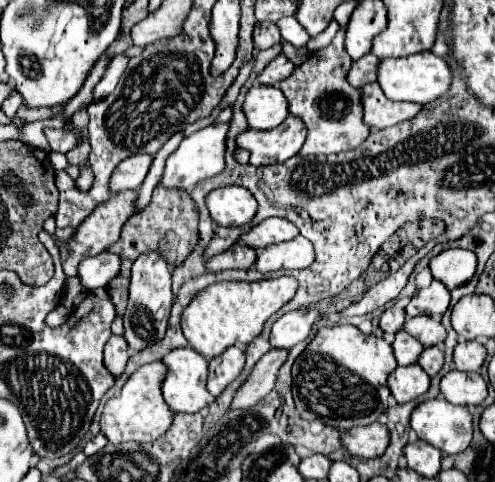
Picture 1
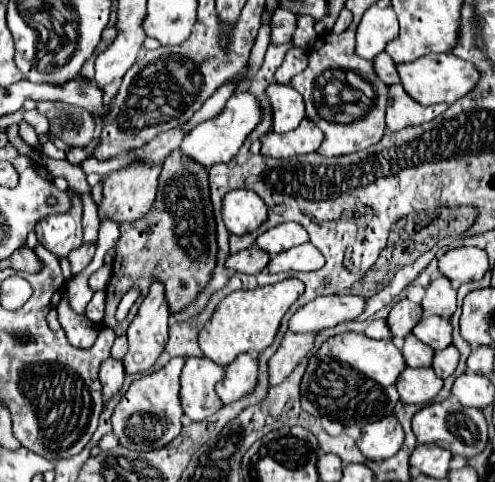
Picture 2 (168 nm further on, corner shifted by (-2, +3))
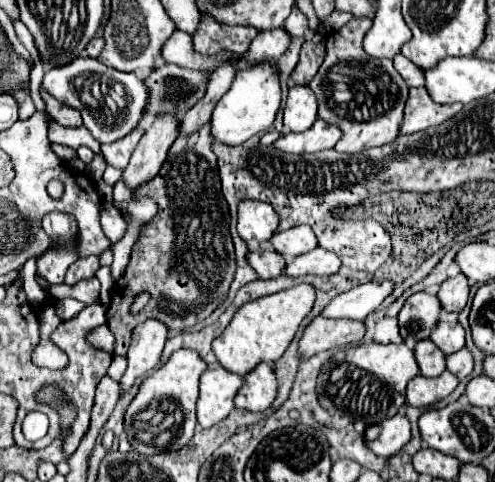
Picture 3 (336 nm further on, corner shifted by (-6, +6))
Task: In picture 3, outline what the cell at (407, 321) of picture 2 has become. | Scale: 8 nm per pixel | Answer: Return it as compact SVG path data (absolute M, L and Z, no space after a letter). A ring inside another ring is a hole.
M417 292L409 296L399 312L399 328L403 340L425 340L429 338L429 332L435 328L439 318L441 306L435 296L429 296L425 292Z

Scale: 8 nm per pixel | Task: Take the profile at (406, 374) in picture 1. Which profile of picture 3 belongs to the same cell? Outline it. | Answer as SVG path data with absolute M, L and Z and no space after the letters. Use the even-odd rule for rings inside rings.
M445 370L443 374L439 374L435 378L417 374L407 384L407 404L417 406L417 408L431 406L431 404L443 400L445 396L449 396L457 384L459 384L459 380L449 370Z

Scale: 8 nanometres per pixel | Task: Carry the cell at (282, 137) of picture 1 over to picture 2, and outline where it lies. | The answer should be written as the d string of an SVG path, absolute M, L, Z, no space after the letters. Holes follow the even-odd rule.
M303 119L295 131L267 133L261 137L261 153L269 157L295 157L307 155L319 149L323 143L323 131L311 121Z

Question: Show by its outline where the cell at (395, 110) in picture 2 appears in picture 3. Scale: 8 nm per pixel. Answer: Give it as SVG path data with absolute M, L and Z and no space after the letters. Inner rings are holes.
M409 88L405 116L401 122L401 134L413 134L431 126L439 126L439 122L445 122L447 118L455 116L461 108L461 104L433 102L425 88Z

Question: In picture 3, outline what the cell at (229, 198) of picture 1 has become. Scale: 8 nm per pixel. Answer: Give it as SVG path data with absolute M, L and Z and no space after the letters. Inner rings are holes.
M241 200L237 206L237 232L249 240L269 240L277 230L279 218L271 204L261 200Z

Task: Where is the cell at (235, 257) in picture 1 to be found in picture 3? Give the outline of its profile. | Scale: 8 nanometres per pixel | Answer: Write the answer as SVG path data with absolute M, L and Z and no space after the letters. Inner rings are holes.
M273 250L249 252L247 254L247 262L257 272L257 276L263 278L263 280L279 276L283 272L283 266L285 266L283 256L279 252L273 252Z

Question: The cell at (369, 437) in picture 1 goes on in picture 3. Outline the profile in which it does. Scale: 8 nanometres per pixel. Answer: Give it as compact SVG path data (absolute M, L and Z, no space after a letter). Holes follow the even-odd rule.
M393 416L365 430L365 444L377 456L395 456L411 440L411 424L405 416Z

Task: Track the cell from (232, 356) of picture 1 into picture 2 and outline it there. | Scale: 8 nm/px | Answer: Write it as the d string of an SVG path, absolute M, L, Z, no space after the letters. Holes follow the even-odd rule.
M249 353L239 355L225 371L225 379L217 385L217 395L223 403L239 401L241 397L255 391L257 385L257 359Z

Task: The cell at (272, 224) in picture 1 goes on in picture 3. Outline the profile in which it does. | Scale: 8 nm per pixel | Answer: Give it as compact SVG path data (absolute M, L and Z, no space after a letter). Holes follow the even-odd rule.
M301 224L301 226L293 226L289 230L277 232L271 238L271 244L281 256L285 256L285 260L291 260L299 254L313 250L317 246L317 238L309 226Z

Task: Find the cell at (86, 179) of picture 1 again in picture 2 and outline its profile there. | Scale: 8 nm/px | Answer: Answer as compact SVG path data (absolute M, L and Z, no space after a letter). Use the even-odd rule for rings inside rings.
M83 195L83 243L93 243L97 247L97 231L99 231L99 215L91 195Z

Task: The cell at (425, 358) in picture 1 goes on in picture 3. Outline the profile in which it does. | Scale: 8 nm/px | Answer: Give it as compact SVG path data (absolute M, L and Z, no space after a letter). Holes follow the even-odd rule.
M461 348L459 352L453 352L447 356L447 370L453 372L459 380L463 380L465 376L469 376L469 372L473 370L473 356L467 348Z

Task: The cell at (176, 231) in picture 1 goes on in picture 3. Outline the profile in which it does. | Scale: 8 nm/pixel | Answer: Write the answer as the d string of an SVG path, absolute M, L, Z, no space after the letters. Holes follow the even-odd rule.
M203 126L203 130L197 130L189 138L179 136L171 150L169 156L151 182L139 186L139 190L133 192L133 198L151 198L159 206L157 214L153 220L145 222L141 226L139 238L133 246L131 260L127 264L125 274L113 284L111 290L111 304L107 308L107 326L115 336L115 354L125 356L131 340L131 332L137 324L145 322L147 318L157 318L167 324L167 328L177 328L185 330L191 328L193 324L205 320L225 298L229 284L235 274L235 250L229 234L229 210L227 202L221 194L221 180L217 174L217 156L211 150L211 134L209 126ZM147 290L151 294L149 304L135 316L129 314L129 306L135 298L135 294Z

